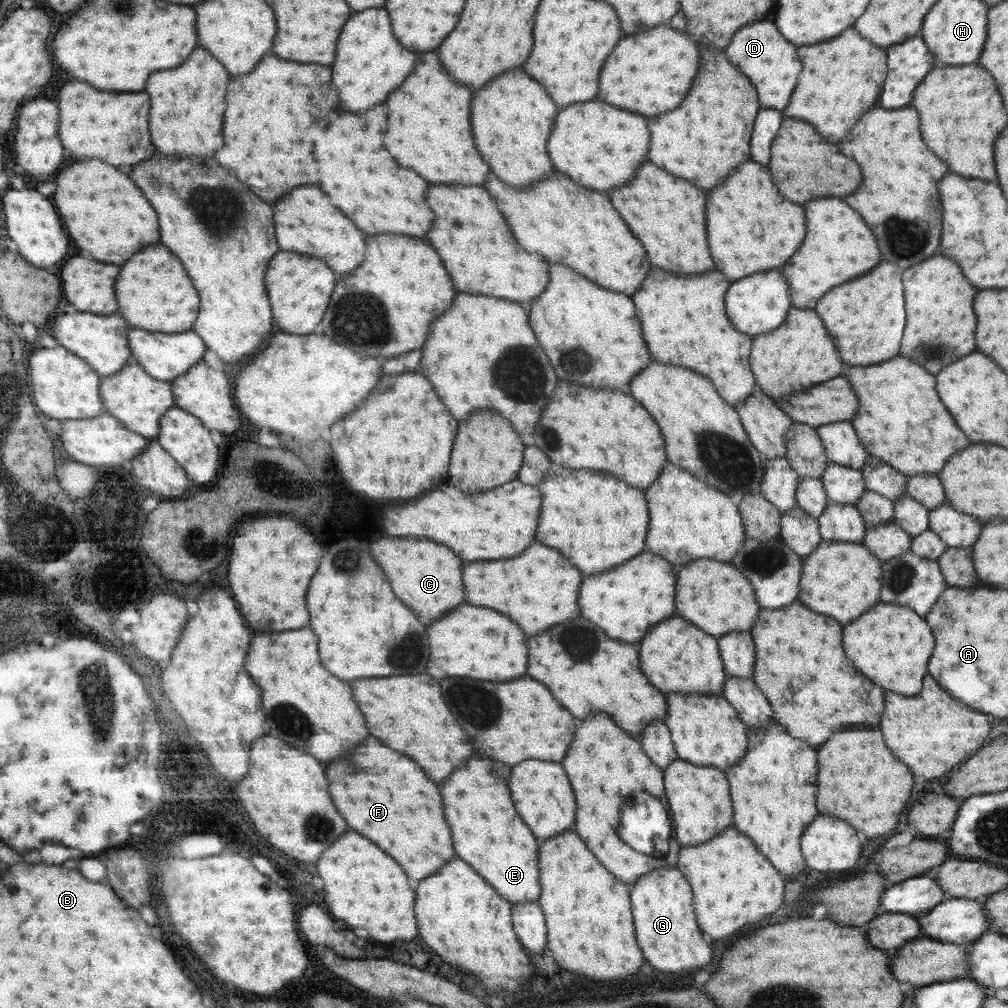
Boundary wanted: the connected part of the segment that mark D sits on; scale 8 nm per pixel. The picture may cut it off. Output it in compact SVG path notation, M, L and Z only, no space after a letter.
M754 22L742 26L742 30L734 34L734 42L730 42L726 54L734 58L734 66L742 66L742 72L754 78L754 86L758 86L758 96L762 98L764 108L776 108L782 112L788 106L790 94L796 88L798 74L802 70L802 62L798 60L796 46L784 40L772 22Z

